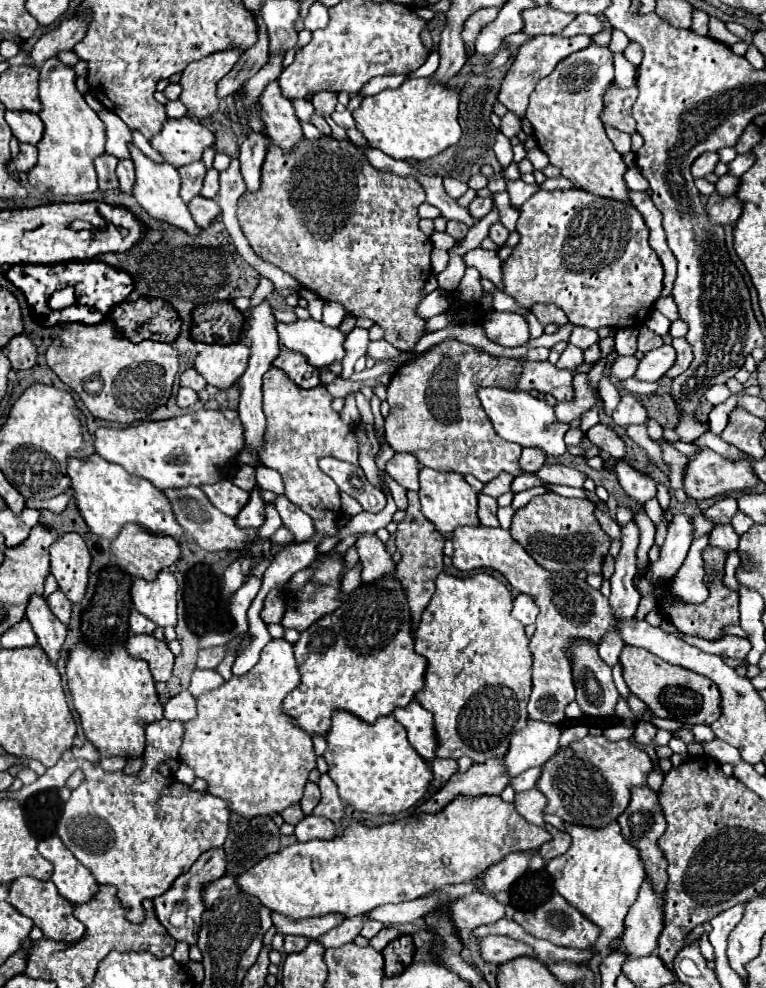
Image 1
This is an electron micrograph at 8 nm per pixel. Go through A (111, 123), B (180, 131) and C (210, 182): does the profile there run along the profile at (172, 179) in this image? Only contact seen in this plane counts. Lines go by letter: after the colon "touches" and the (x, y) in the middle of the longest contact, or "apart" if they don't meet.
A: touches (129, 150)
B: touches (171, 164)
C: apart

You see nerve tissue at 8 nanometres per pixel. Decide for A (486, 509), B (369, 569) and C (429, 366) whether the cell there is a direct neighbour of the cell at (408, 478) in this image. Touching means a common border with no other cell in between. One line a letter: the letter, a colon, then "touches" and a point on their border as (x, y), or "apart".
A: apart
B: apart
C: touches (411, 454)

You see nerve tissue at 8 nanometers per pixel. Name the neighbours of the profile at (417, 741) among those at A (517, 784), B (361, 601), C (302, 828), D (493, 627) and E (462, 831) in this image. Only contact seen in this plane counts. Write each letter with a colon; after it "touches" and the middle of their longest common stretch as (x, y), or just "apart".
A: apart
B: touches (402, 706)
C: apart
D: touches (434, 726)
E: apart

